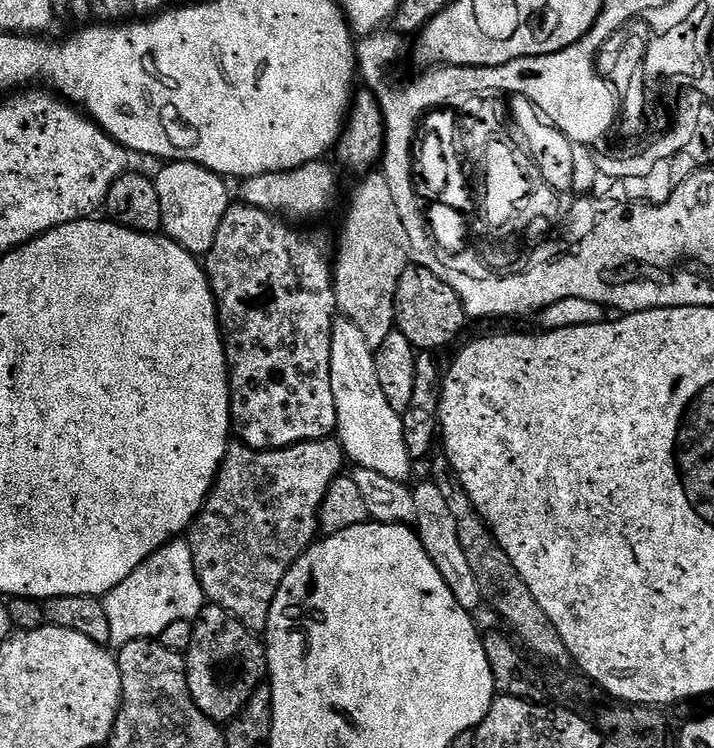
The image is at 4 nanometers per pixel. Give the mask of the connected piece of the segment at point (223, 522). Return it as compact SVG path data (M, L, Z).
M331 437L324 440L311 440L310 443L293 444L288 448L274 448L271 450L249 448L243 442L229 443L224 455L224 461L220 464L220 473L216 475L216 481L212 484L212 493L208 495L208 501L204 503L204 509L196 516L196 520L192 523L191 529L186 536L194 558L194 570L198 574L198 582L202 586L205 597L211 603L216 604L222 610L226 610L230 615L238 617L252 632L260 634L267 629L270 606L278 594L278 586L282 586L282 578L286 578L286 574L294 566L296 559L305 550L312 547L317 539L320 527L321 504L328 493L328 487L343 473L343 464L346 464L344 448L341 447L337 439Z

